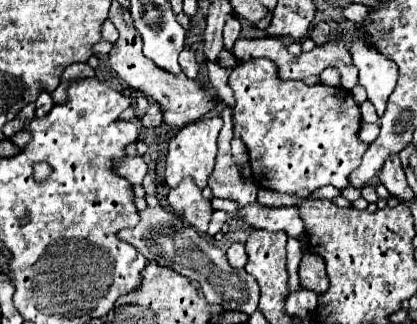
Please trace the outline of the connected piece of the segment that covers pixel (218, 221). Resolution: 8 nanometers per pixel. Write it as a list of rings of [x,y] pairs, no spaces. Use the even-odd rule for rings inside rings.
[[[214,210],[212,212],[212,220],[210,220],[210,226],[208,226],[208,236],[210,238],[214,238],[218,232],[220,232],[220,228],[224,226],[224,222],[230,218],[232,214],[228,214],[228,212],[220,212],[220,210]]]

